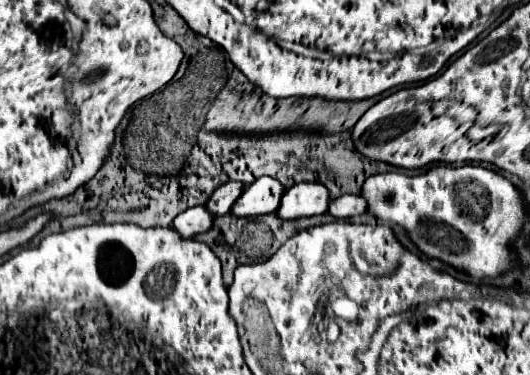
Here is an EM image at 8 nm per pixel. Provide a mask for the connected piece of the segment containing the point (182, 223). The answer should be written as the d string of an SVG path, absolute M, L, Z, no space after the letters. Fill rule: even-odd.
M195 206L181 212L181 216L173 220L171 228L179 232L183 238L193 238L199 232L207 232L211 224L213 224L213 216L203 206Z

